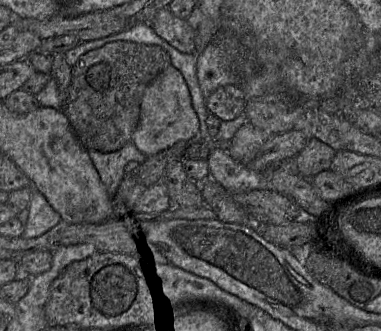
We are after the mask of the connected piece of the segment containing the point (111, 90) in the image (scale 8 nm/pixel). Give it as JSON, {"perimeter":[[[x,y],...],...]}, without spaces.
{"perimeter":[[[112,41],[84,53],[72,66],[67,98],[61,108],[81,144],[87,150],[108,153],[130,143],[139,123],[140,104],[144,91],[169,64],[170,56],[162,47],[131,41]]]}

